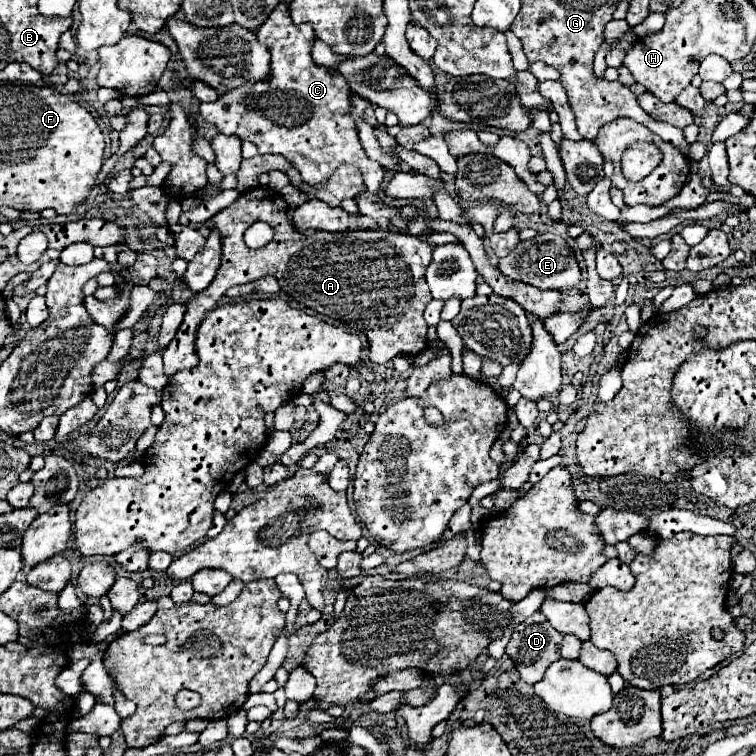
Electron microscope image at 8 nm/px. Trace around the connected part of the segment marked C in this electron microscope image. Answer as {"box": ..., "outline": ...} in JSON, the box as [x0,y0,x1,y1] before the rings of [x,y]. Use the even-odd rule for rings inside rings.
{"box":[199,4,397,218],"outline":[[[279,4],[271,12],[271,16],[265,20],[265,24],[257,30],[257,40],[271,50],[271,78],[267,82],[257,82],[257,84],[247,82],[245,86],[229,90],[217,102],[203,102],[199,114],[207,122],[213,122],[221,130],[221,134],[229,134],[229,136],[237,136],[241,140],[253,142],[261,154],[269,152],[269,154],[285,156],[301,172],[303,182],[311,184],[311,186],[325,184],[341,164],[357,166],[363,172],[363,179],[369,191],[357,199],[359,212],[363,216],[371,216],[371,218],[381,218],[381,216],[393,218],[397,214],[395,212],[397,206],[385,204],[377,194],[379,182],[385,176],[385,170],[381,168],[381,164],[369,160],[365,156],[365,150],[363,150],[359,136],[357,136],[355,120],[349,116],[351,114],[351,100],[349,100],[351,90],[349,90],[347,80],[339,74],[331,74],[323,66],[317,66],[311,58],[311,46],[315,40],[313,28],[311,26],[295,26],[289,16],[287,4]]]}

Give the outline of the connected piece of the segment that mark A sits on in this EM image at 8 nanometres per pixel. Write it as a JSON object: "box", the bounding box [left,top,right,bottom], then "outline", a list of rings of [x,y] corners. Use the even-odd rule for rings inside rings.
{"box":[163,186,431,376],"outline":[[[265,186],[243,192],[239,200],[217,212],[205,226],[215,228],[221,234],[221,266],[211,286],[187,302],[183,324],[179,326],[175,340],[163,350],[167,376],[199,364],[195,354],[195,334],[199,322],[203,322],[203,314],[213,310],[231,286],[247,284],[263,276],[275,276],[281,290],[305,308],[313,308],[323,316],[363,332],[369,340],[369,360],[375,364],[385,364],[397,354],[415,356],[427,348],[423,310],[431,302],[425,282],[425,270],[431,262],[431,246],[425,240],[405,232],[385,230],[345,230],[339,234],[297,232],[287,218],[287,204],[281,194]],[[257,220],[267,222],[275,230],[275,236],[267,246],[249,250],[243,242],[243,234]]]}

